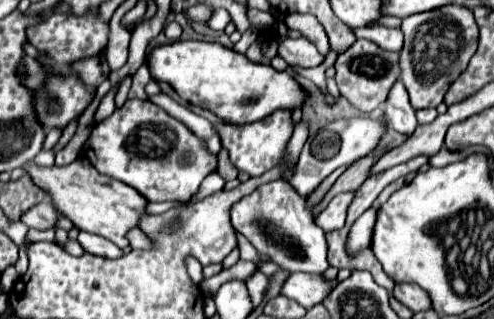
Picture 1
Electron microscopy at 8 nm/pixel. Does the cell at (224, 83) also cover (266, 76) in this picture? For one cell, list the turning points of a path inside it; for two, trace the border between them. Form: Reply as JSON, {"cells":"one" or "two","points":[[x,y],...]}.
{"cells":"one","points":[[242,85]]}

